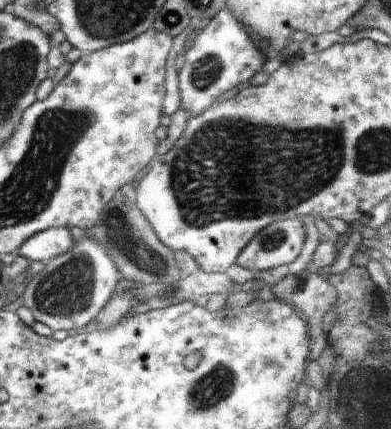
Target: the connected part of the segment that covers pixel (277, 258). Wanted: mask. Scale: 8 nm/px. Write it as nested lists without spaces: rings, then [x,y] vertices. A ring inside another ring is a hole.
[[[281,218],[269,223],[239,253],[236,264],[245,269],[263,271],[294,262],[306,240],[300,218]]]

